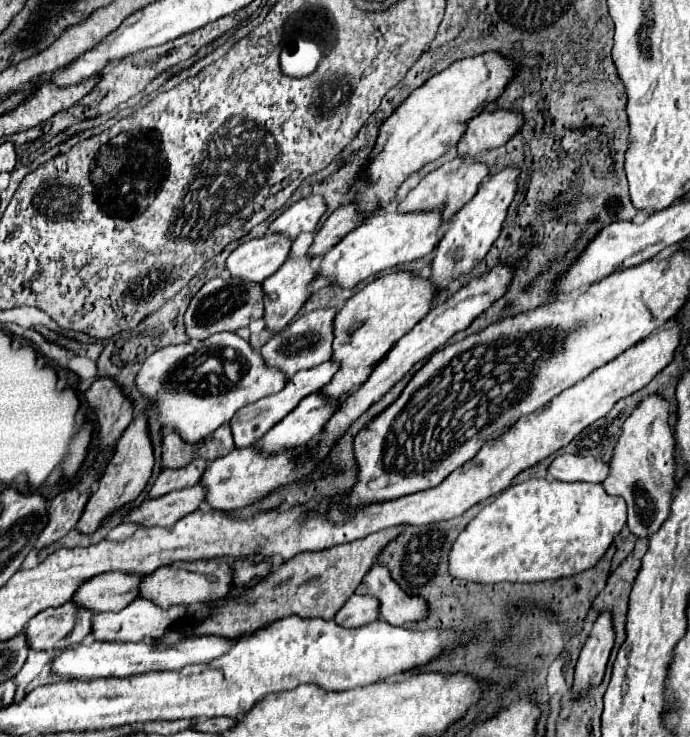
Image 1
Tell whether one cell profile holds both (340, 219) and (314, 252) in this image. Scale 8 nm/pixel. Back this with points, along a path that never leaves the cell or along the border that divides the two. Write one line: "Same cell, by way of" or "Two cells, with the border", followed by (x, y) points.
Same cell, by way of (331, 224)

